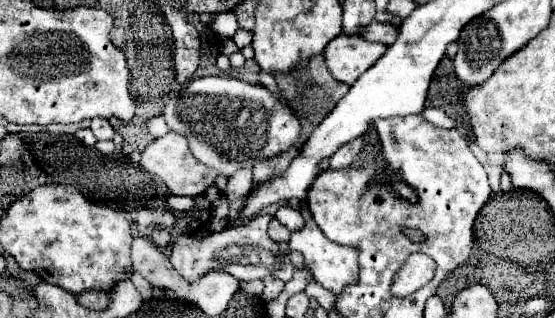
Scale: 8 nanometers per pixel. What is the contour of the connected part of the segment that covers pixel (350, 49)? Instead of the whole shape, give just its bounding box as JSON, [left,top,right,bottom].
[324,34,386,86]

